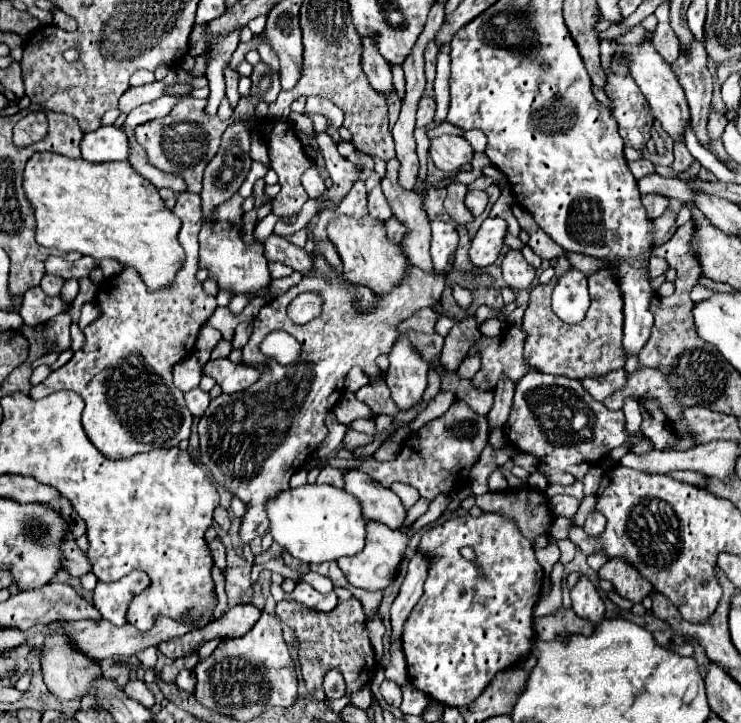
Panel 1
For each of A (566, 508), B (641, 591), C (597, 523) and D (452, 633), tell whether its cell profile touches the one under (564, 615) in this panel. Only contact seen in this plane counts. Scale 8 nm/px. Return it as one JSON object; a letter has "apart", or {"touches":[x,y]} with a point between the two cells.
{"A":"apart","B":"apart","C":"apart","D":{"touches":[534,629]}}

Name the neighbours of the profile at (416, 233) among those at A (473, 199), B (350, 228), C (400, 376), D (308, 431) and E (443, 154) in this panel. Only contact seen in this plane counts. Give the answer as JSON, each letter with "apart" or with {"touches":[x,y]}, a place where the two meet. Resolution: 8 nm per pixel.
{"A":"apart","B":{"touches":[403,252]},"C":"apart","D":{"touches":[421,267]},"E":"apart"}

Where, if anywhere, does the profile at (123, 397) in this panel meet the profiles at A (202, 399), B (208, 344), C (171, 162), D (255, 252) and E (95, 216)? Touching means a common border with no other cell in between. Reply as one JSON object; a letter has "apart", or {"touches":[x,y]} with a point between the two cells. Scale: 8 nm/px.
{"A":{"touches":[186,406]},"B":{"touches":[196,337]},"C":{"touches":[192,192]},"D":{"touches":[198,243]},"E":{"touches":[180,262]}}

